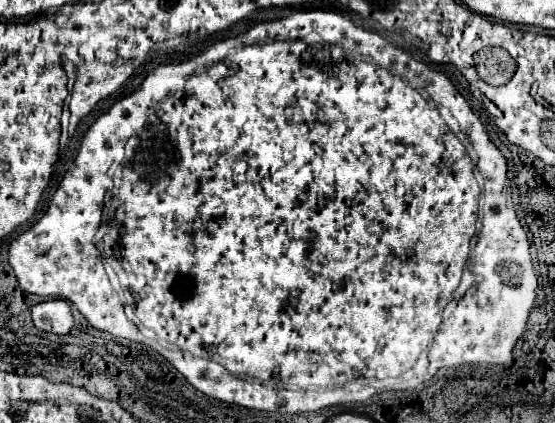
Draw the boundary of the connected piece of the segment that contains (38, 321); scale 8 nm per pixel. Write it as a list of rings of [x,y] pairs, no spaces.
[[[49,299],[33,307],[33,323],[37,329],[57,335],[67,335],[73,329],[73,315],[63,299]]]

